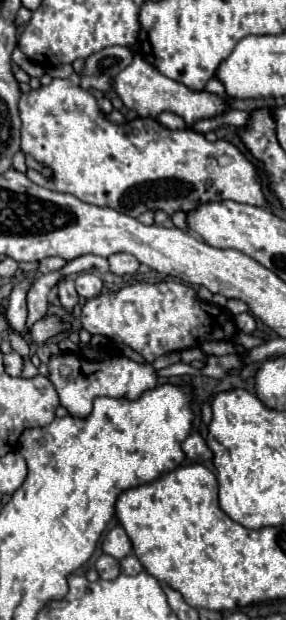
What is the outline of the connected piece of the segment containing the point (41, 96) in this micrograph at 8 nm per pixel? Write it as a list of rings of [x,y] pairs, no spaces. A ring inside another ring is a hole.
[[[72,74],[72,78],[66,80],[54,78],[48,86],[22,94],[20,118],[22,152],[54,170],[54,180],[46,180],[36,170],[28,170],[26,176],[42,188],[78,196],[80,200],[86,200],[86,204],[118,208],[118,212],[126,212],[134,218],[146,210],[164,210],[168,214],[174,214],[176,210],[190,212],[200,202],[214,200],[234,200],[252,206],[266,206],[256,168],[234,144],[226,140],[208,142],[194,130],[170,130],[154,118],[136,118],[132,122],[112,124],[100,112],[96,98],[88,90],[80,88],[78,74]]]

